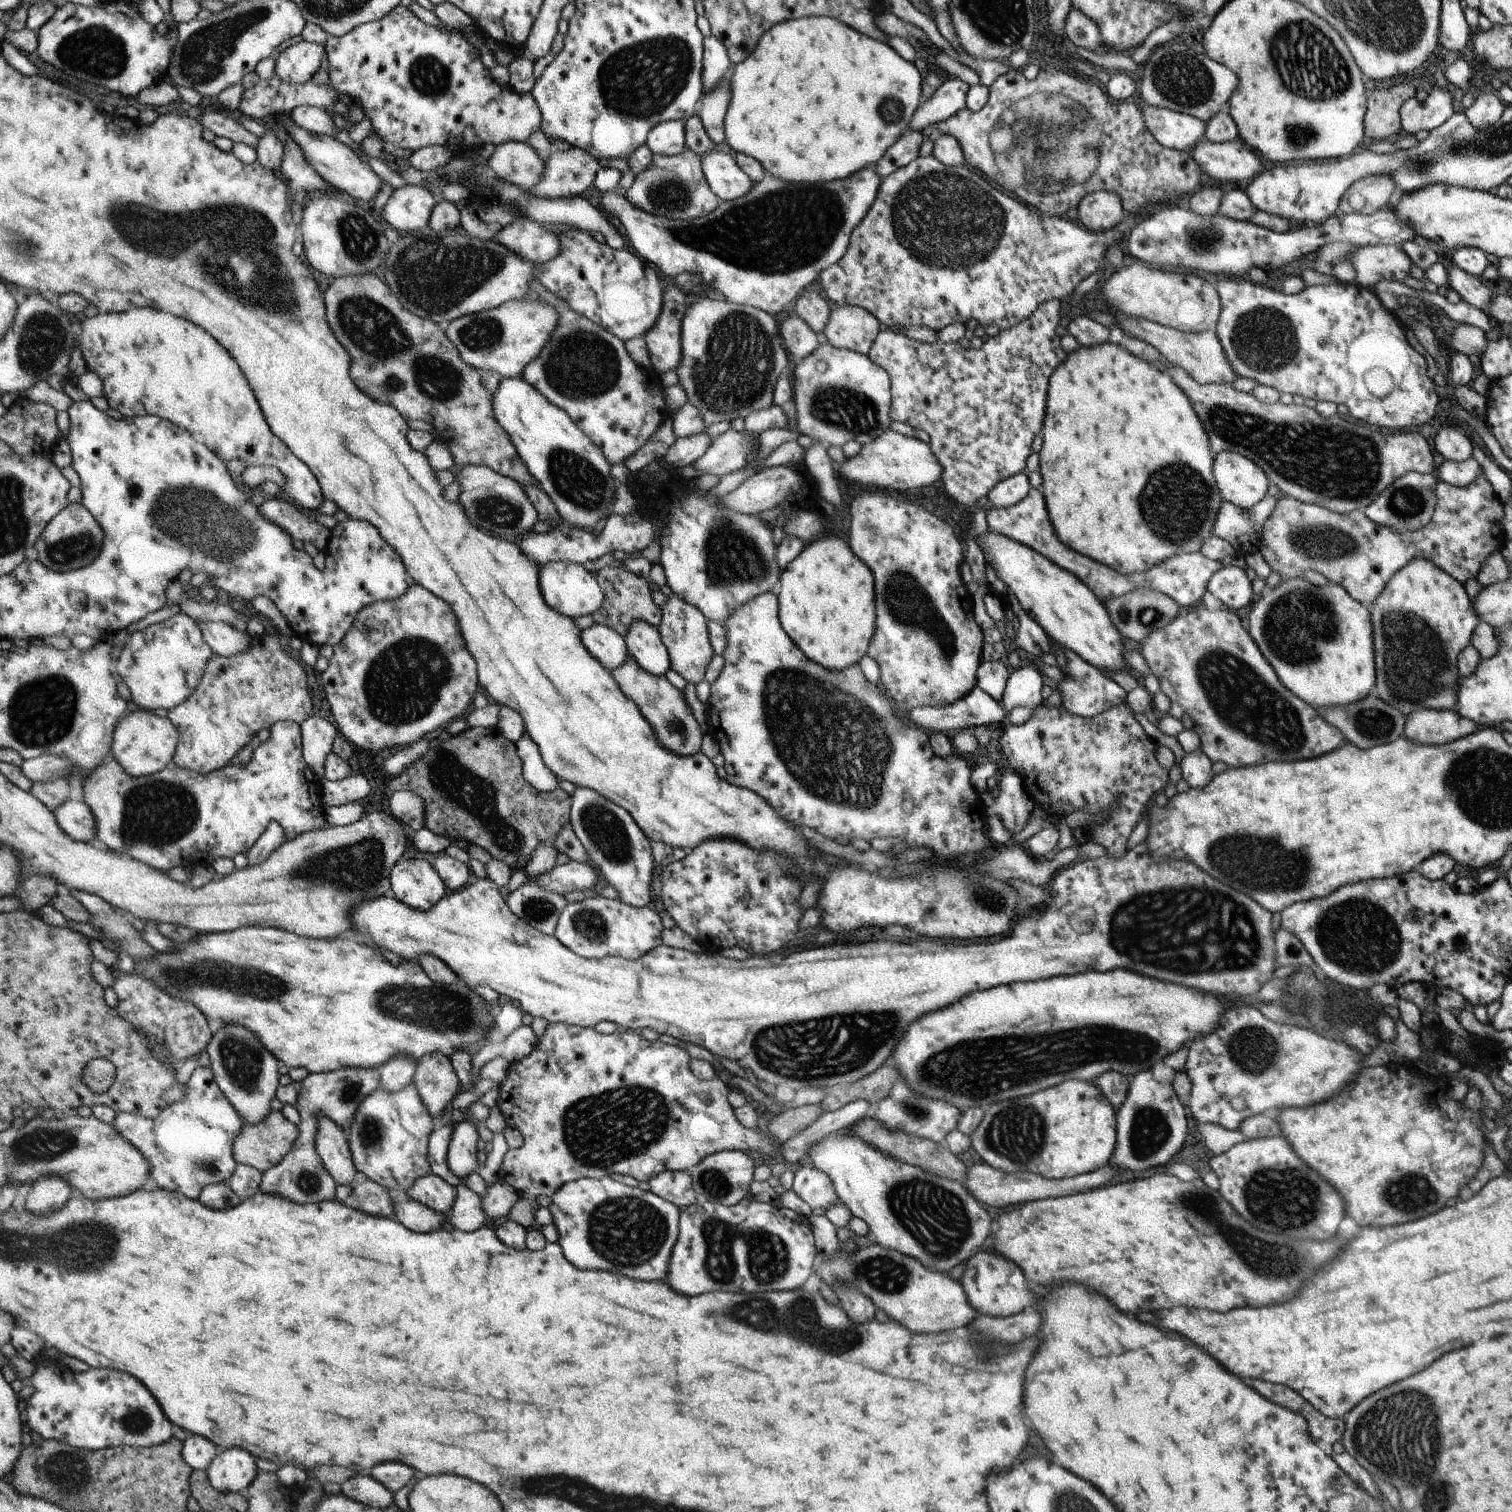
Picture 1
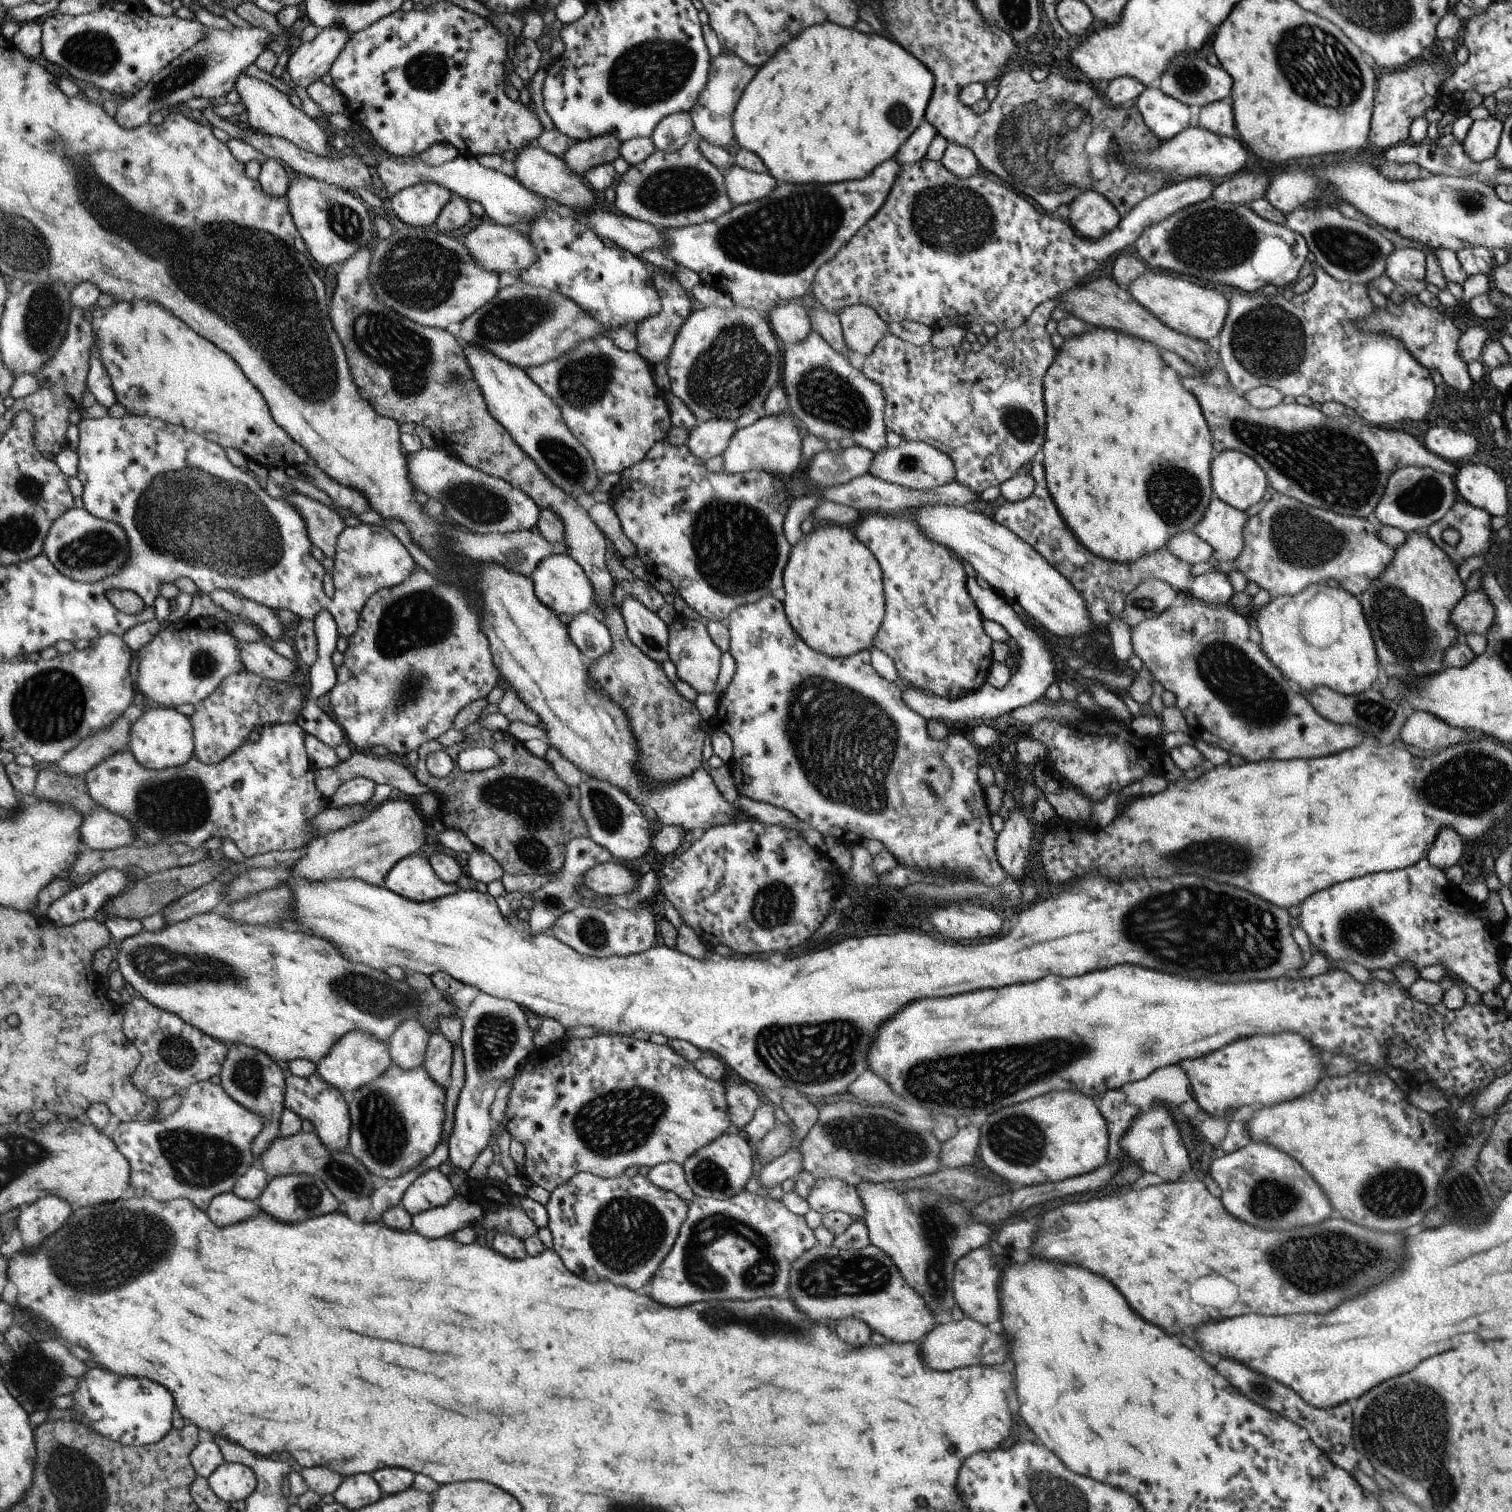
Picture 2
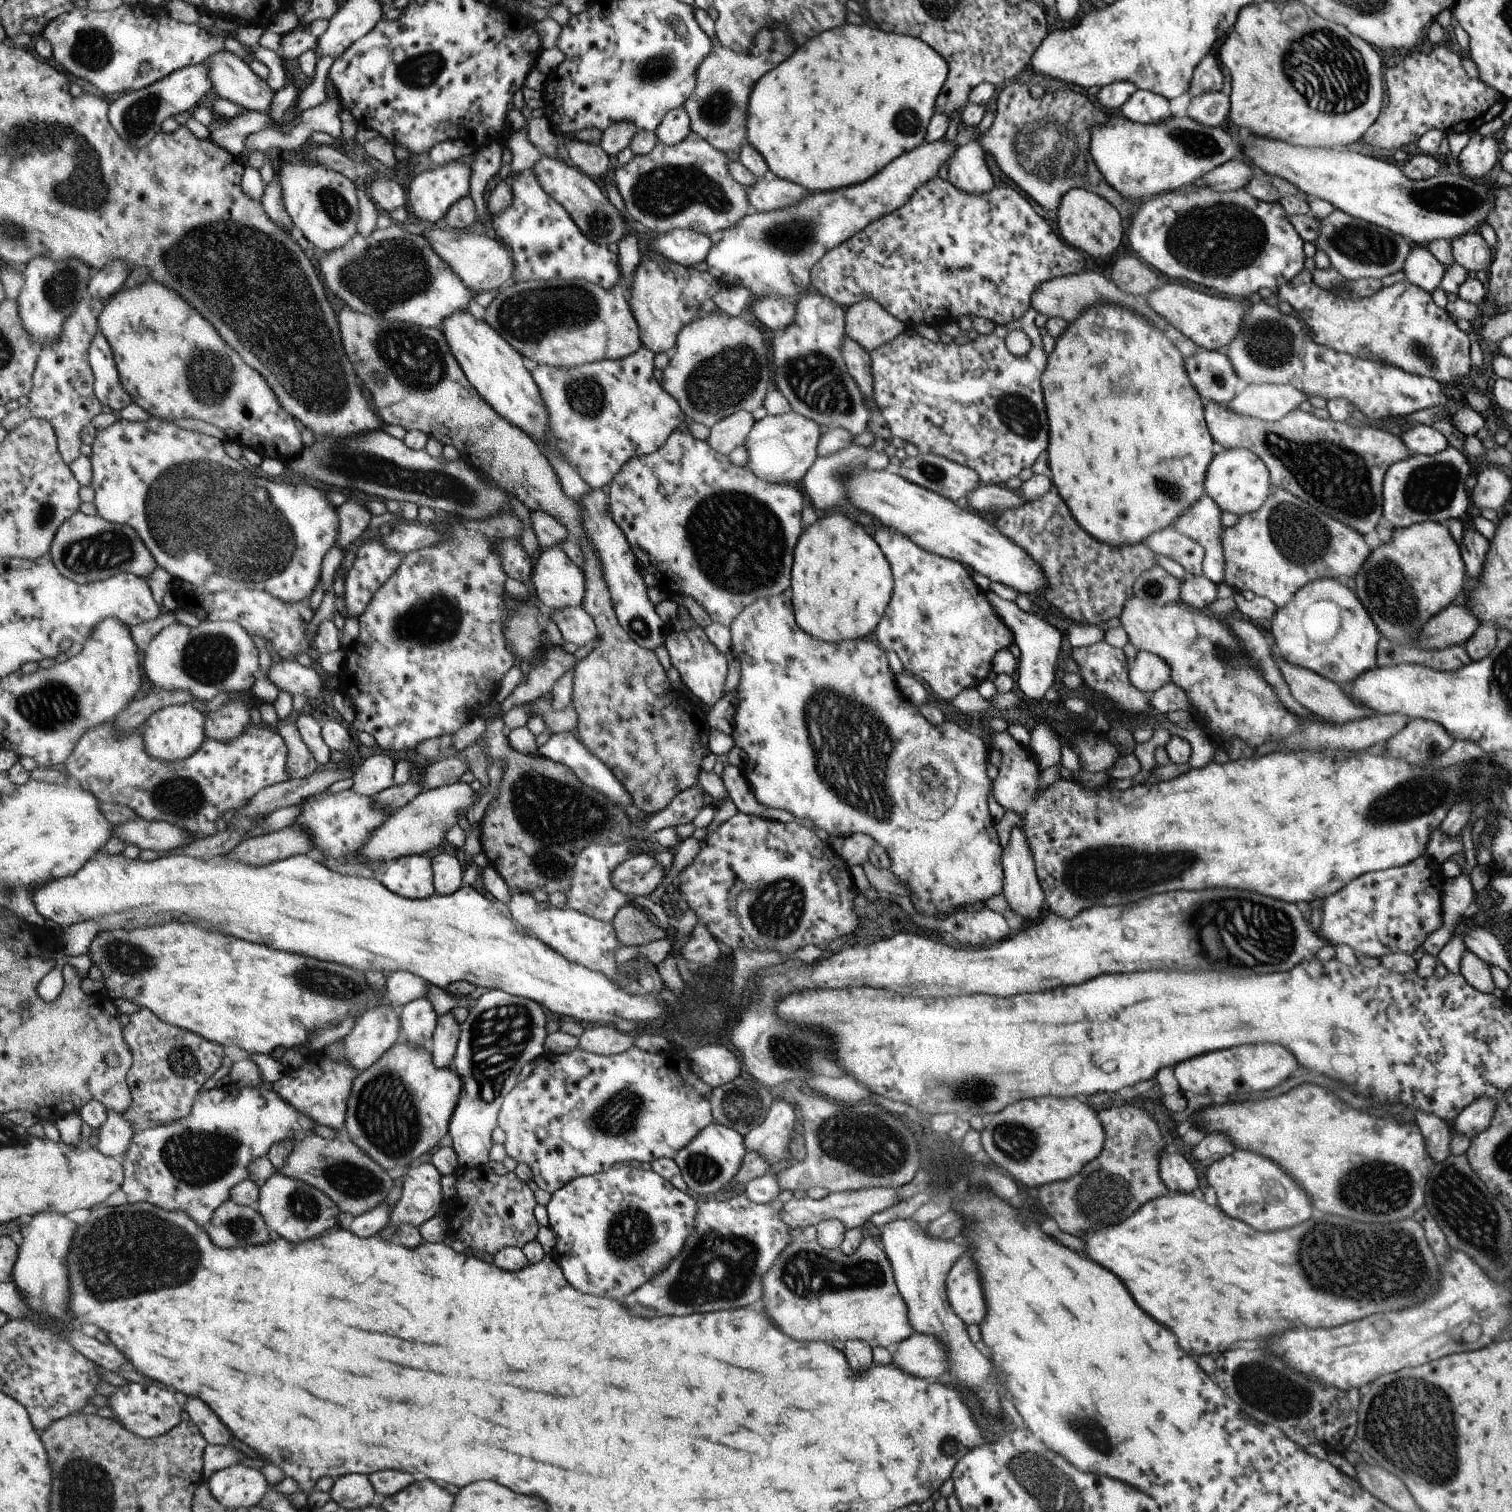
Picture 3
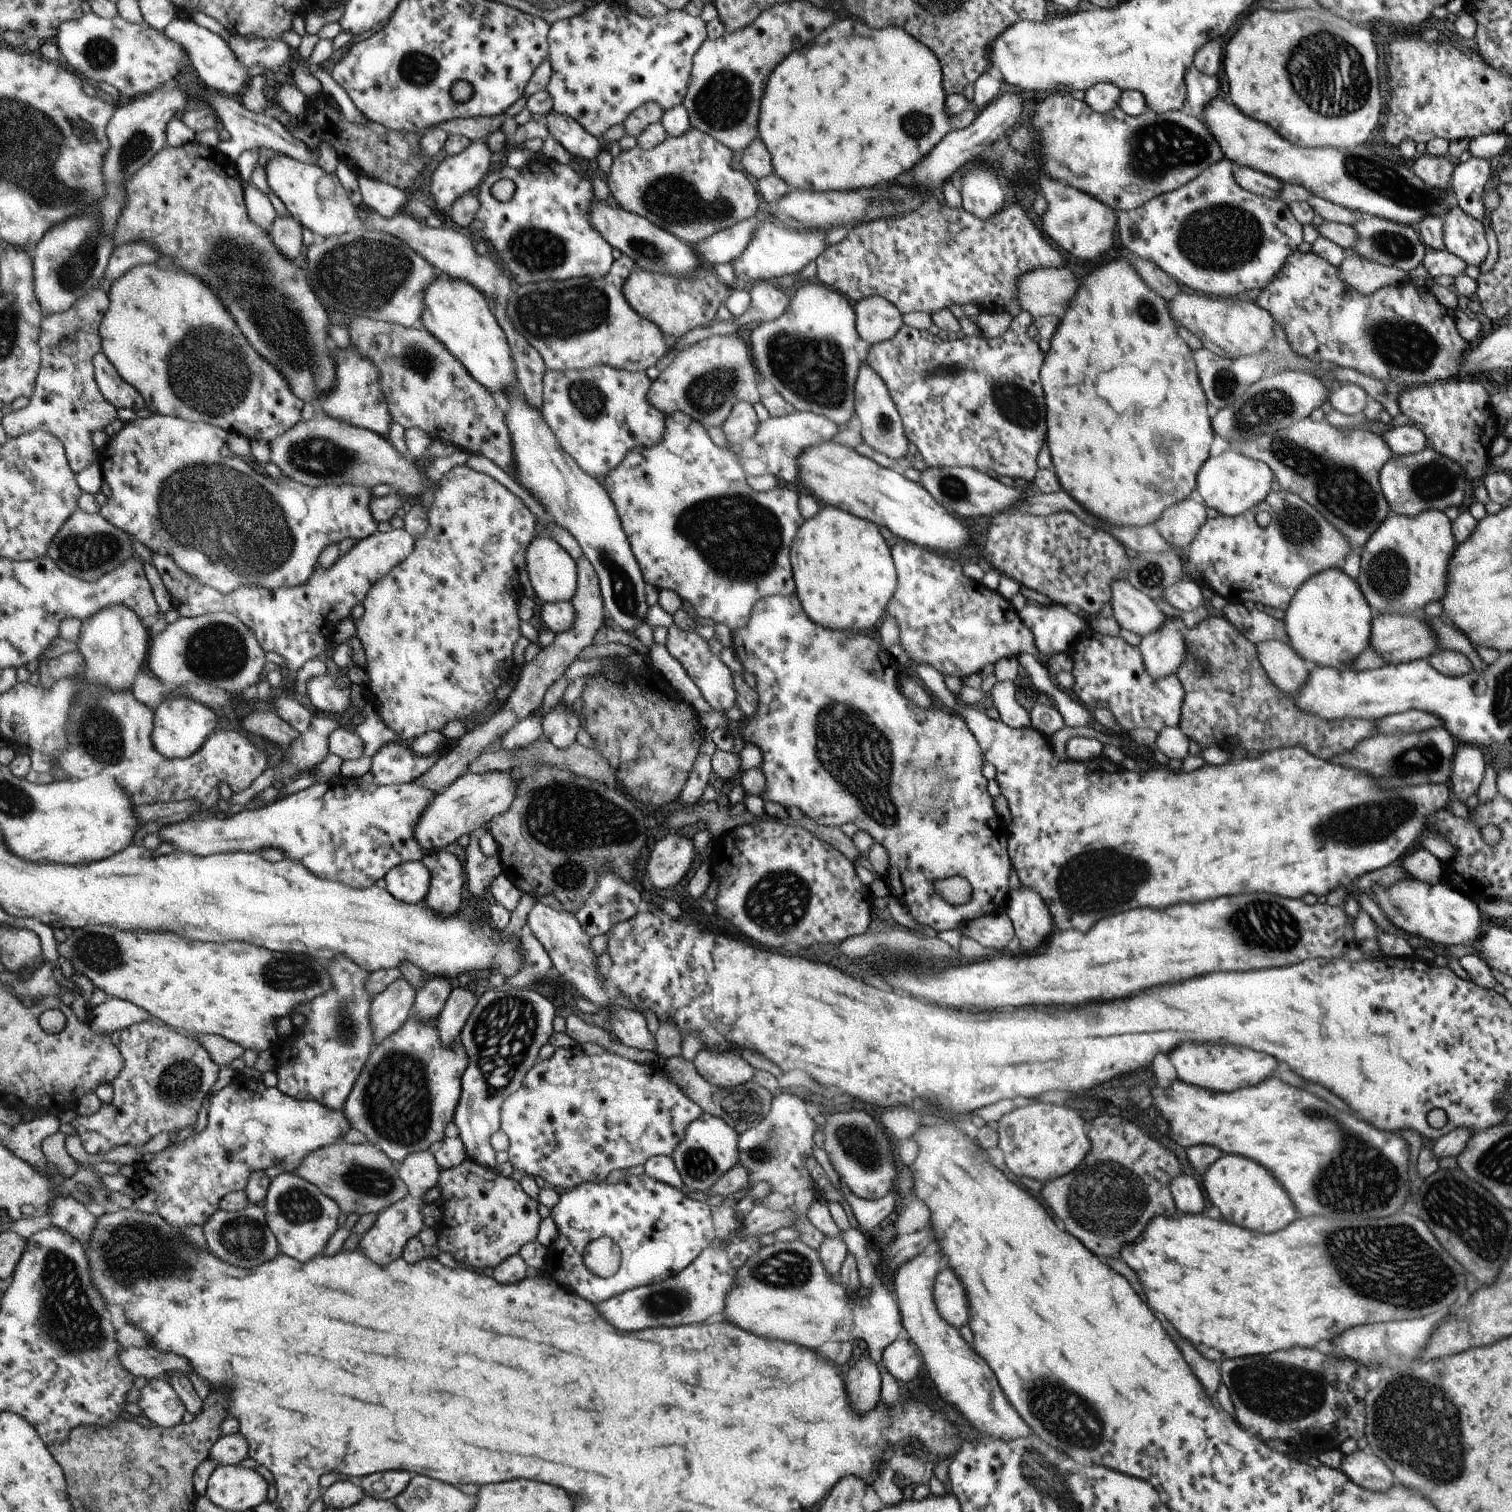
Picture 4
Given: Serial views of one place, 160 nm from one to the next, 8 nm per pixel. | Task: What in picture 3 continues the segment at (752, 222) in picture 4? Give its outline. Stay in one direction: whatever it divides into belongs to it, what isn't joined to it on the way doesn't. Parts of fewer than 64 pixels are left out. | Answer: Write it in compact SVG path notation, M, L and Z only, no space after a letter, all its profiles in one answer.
M676 229L657 235L649 241L650 250L658 251L668 260L686 267L704 261L715 246L715 237L690 229Z

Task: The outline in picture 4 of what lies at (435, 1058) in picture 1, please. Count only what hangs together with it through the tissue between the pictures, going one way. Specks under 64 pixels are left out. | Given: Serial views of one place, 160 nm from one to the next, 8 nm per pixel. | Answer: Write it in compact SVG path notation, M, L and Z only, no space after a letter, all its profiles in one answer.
M456 986L451 989L439 1012L438 1030L442 1042L449 1047L449 1044L460 1036L460 1030L464 1030L469 1016L476 1006L476 996L470 992L472 986Z

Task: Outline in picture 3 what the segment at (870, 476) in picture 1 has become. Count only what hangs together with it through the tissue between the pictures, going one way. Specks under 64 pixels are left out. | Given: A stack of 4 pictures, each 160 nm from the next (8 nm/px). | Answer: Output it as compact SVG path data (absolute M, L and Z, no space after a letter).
M934 453L908 456L900 466L892 469L906 480L954 502L967 498L981 485L978 473L973 468Z

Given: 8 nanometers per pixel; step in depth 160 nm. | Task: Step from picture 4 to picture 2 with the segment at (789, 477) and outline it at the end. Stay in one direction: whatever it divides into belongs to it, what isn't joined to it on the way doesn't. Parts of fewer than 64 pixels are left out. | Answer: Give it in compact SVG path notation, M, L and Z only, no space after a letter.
M793 412L777 415L762 414L754 424L735 433L729 447L722 454L725 462L724 471L721 472L736 474L762 471L782 479L792 477L803 461L801 448L805 435L801 435L799 429L801 424L801 420Z

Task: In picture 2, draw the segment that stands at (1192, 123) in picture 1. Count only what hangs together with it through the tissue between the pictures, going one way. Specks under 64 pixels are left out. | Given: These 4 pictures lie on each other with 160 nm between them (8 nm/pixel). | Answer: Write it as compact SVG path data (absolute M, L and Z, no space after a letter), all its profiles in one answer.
M1157 85L1145 87L1136 100L1145 125L1160 140L1168 140L1195 122L1195 111L1164 94Z

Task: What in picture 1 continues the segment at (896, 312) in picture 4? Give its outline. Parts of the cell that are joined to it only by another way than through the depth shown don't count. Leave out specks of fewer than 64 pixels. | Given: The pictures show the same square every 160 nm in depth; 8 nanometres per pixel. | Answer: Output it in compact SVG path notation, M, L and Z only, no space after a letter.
M832 306L830 323L821 338L836 348L867 355L880 334L880 328L880 321L865 308Z

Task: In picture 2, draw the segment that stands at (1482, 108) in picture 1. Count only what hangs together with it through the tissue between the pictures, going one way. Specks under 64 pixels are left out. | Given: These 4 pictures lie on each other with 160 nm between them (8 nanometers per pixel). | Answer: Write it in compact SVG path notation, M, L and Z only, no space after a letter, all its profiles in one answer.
M1498 115L1473 121L1462 144L1467 156L1475 163L1494 157L1501 141L1502 129L1503 119Z

